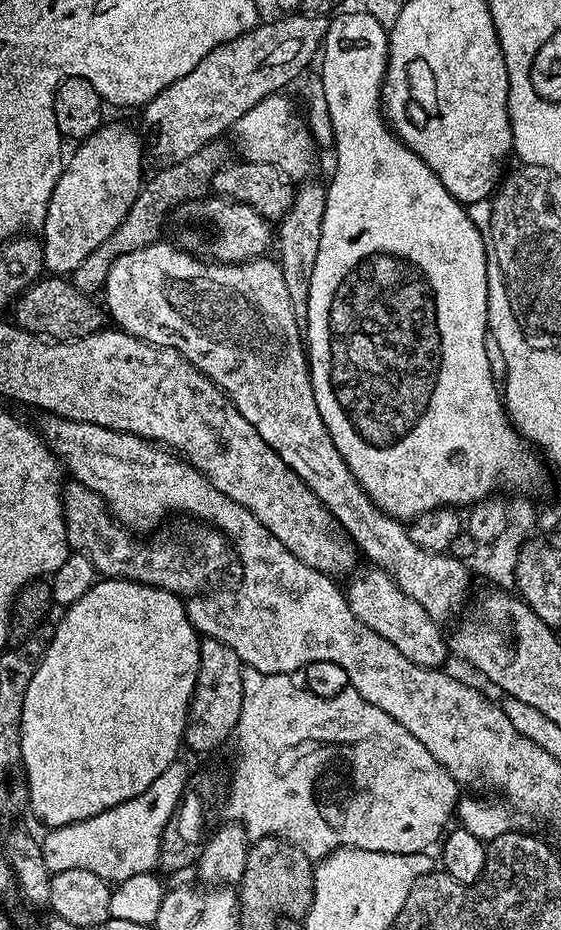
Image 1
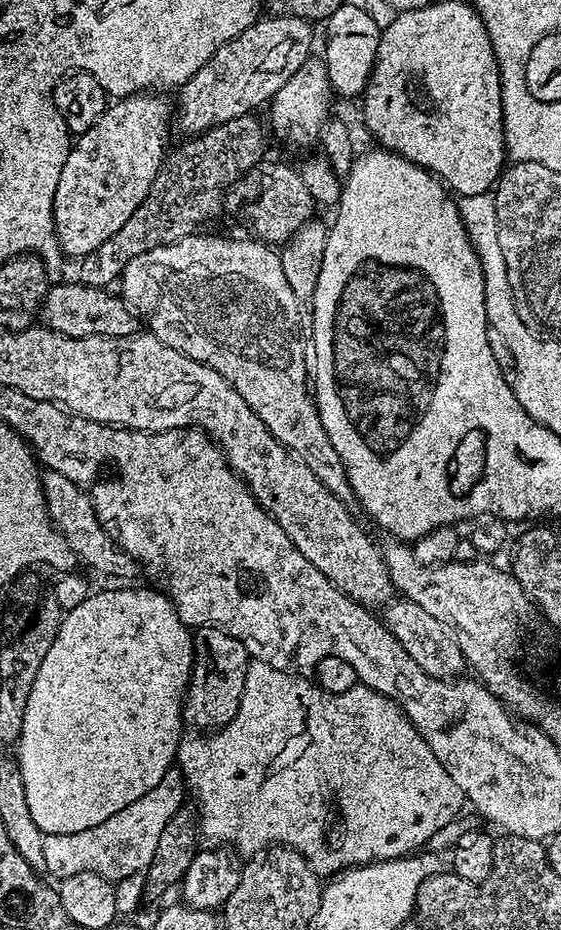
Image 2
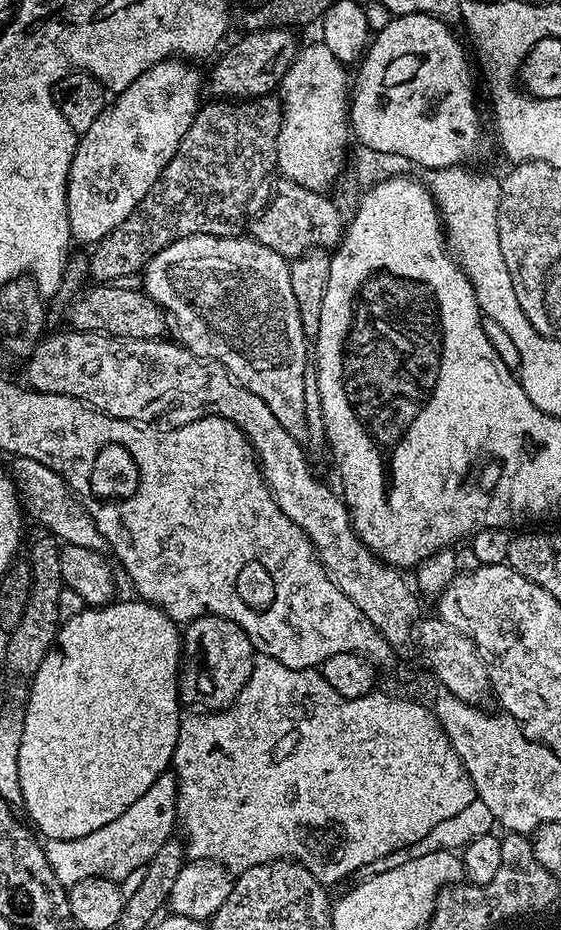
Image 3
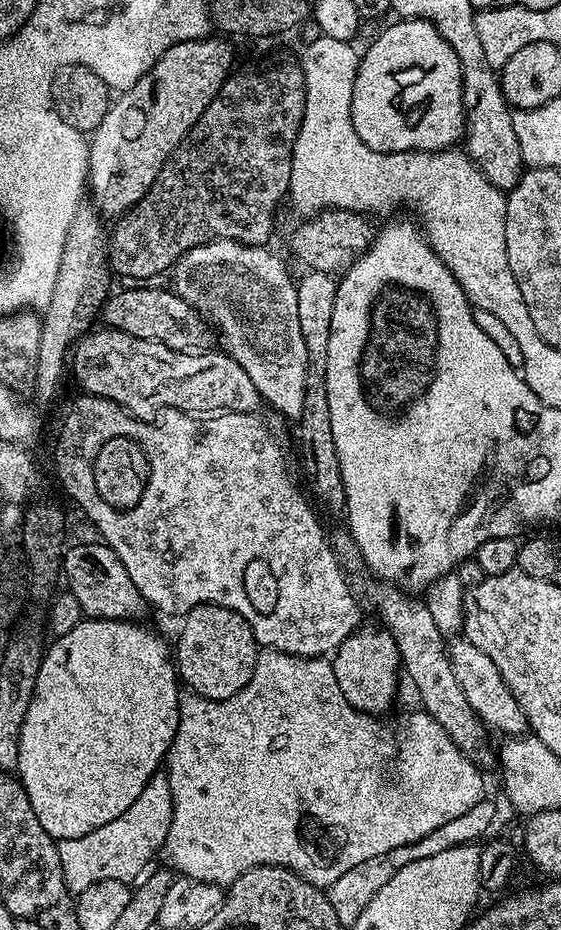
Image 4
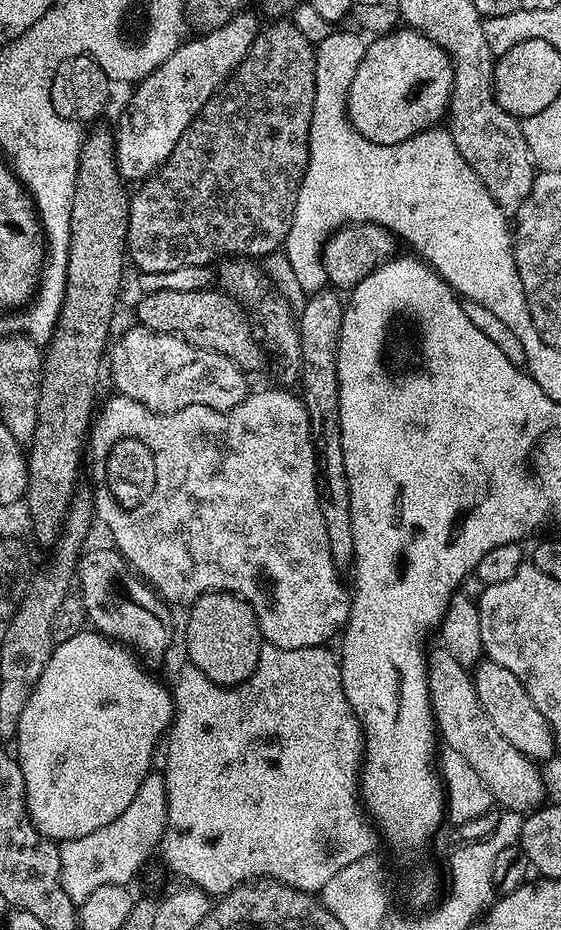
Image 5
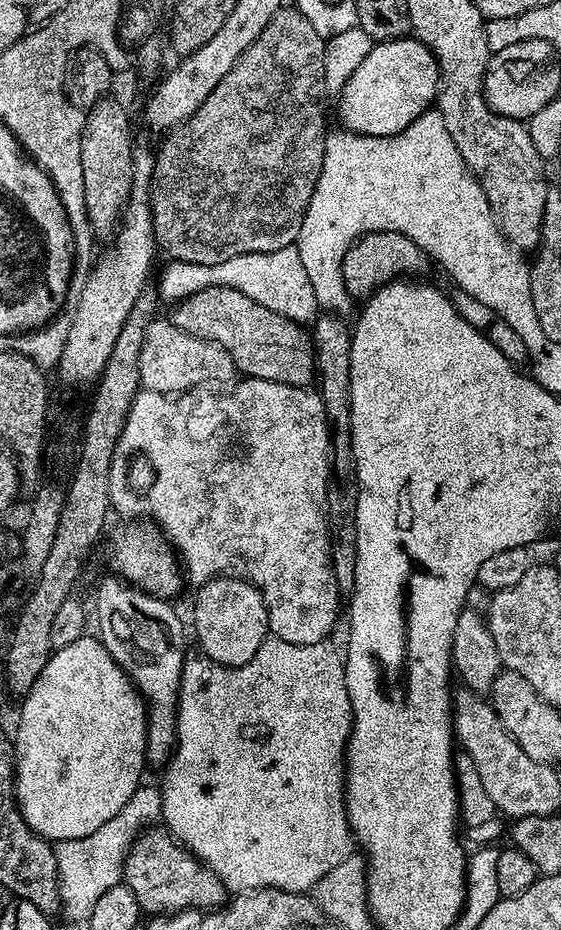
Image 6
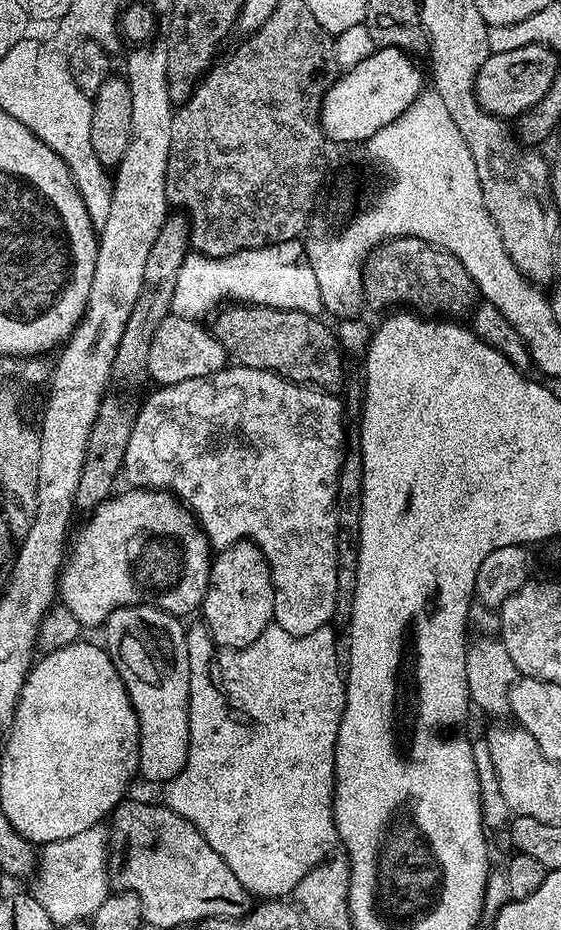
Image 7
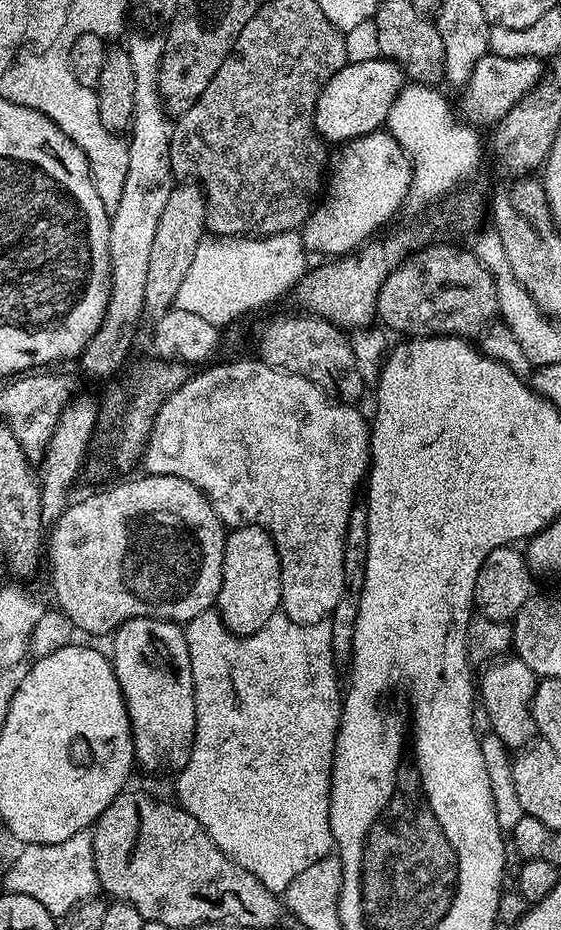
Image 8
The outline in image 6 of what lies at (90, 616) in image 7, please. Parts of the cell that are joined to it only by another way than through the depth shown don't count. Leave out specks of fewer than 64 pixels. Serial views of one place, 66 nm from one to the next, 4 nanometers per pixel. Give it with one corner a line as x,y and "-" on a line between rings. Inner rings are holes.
128,522
125,524
128,525
117,530
116,541
108,548
108,560
116,567
115,575
119,579
127,580
141,591
148,592
151,596
171,601
172,596
178,595
180,587
186,584
177,553
165,541
166,538
160,529
153,527
151,523

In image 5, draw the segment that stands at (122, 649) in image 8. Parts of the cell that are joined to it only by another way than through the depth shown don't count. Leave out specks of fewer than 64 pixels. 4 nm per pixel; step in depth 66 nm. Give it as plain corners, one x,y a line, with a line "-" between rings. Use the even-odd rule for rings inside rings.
107,547
85,551
76,568
78,592
84,602
88,624
103,636
119,640
137,653
160,656
172,644
169,605
129,568
128,561
115,547

